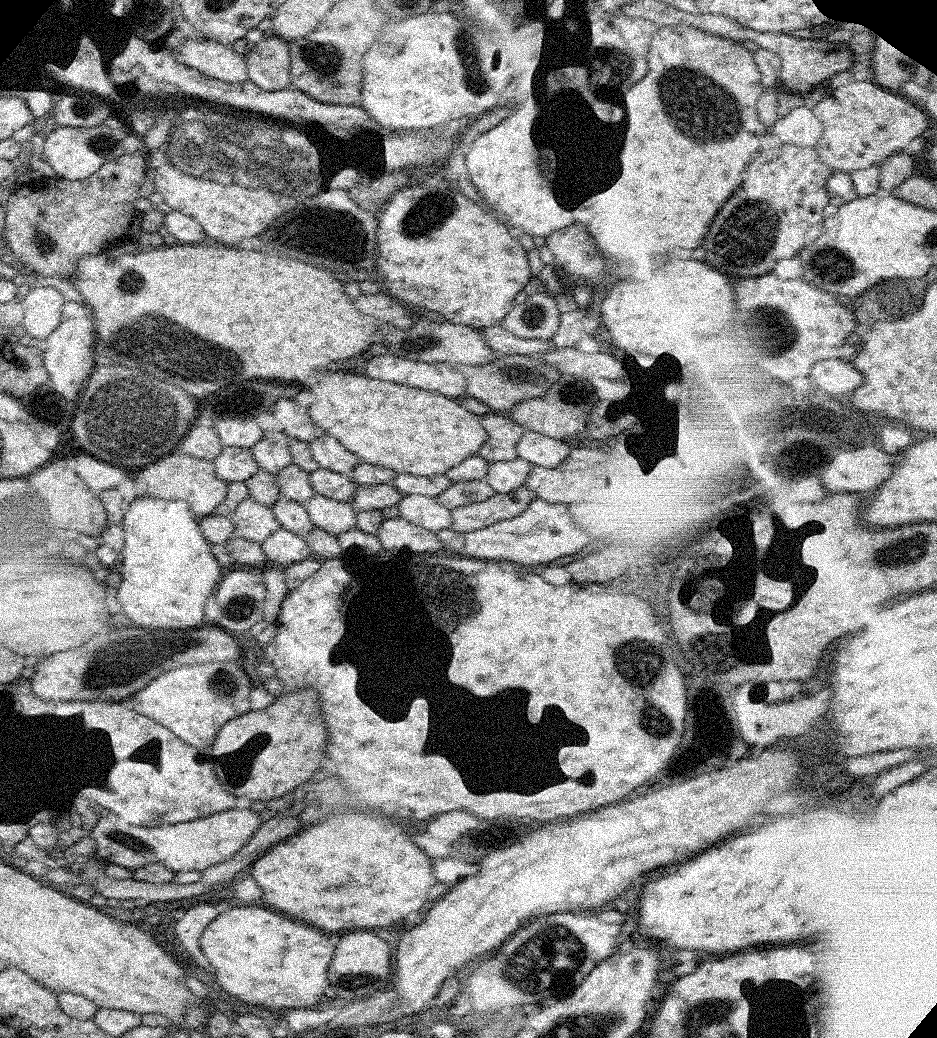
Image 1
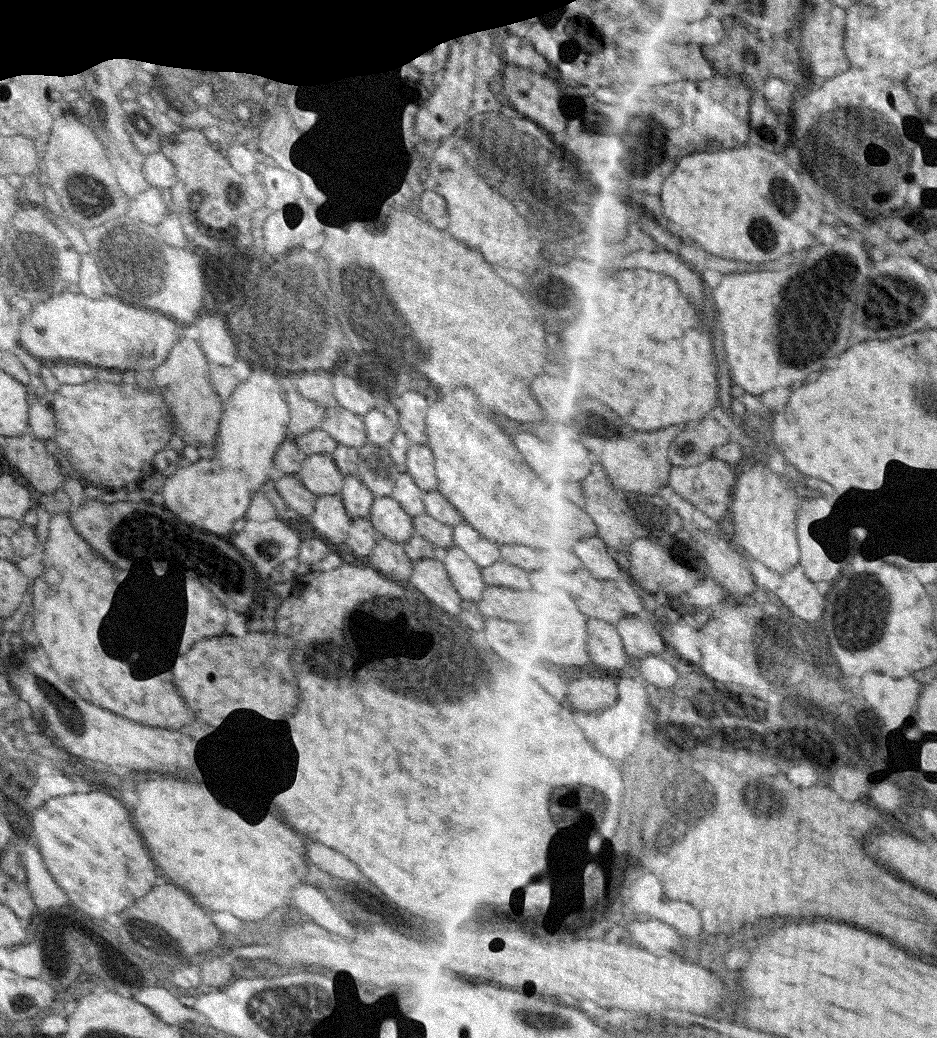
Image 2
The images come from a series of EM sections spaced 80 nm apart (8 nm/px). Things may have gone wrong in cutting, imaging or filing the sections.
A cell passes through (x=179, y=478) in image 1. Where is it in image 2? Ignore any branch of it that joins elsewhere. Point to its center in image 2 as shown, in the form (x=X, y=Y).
(x=306, y=416)

